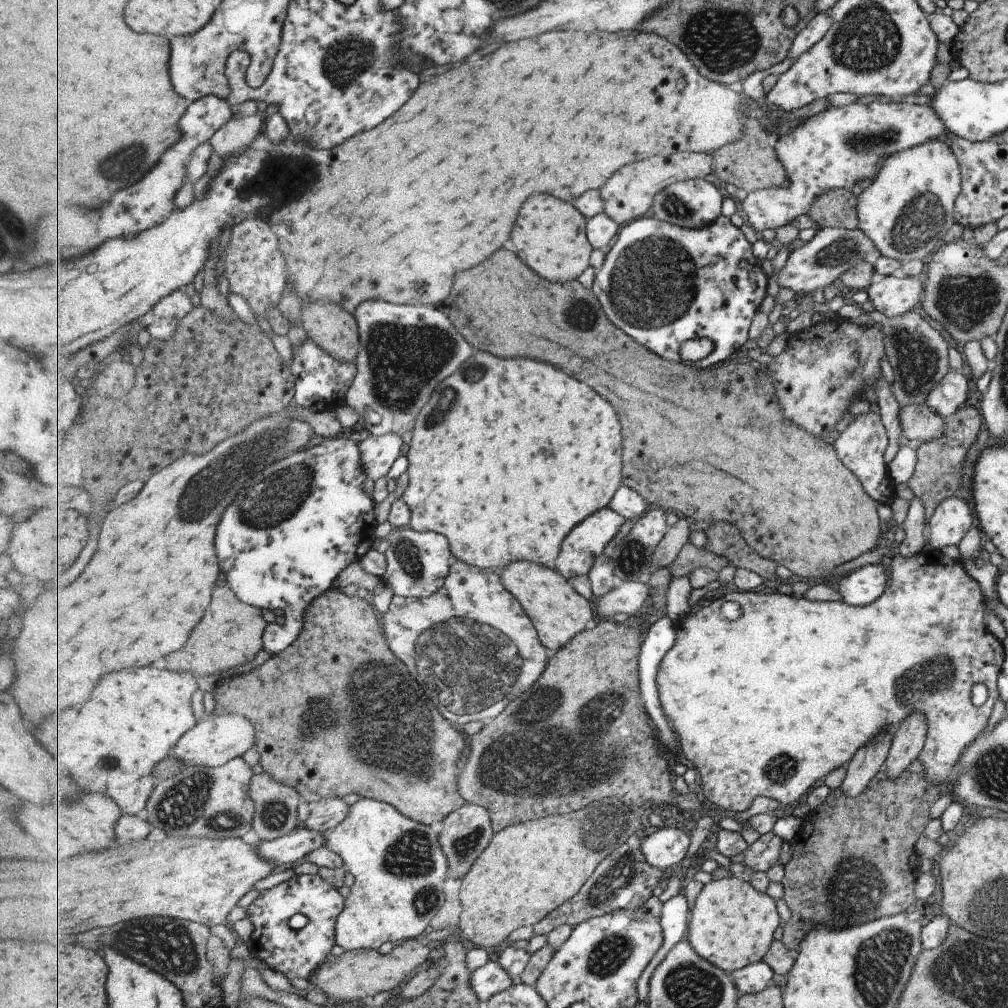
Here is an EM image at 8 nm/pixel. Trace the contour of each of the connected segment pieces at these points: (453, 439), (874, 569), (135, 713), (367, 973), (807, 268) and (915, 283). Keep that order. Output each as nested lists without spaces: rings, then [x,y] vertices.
[[[477,352],[471,364],[463,364],[463,372],[457,372],[451,380],[445,379],[435,388],[431,400],[423,406],[415,420],[415,429],[408,445],[408,484],[399,499],[407,502],[411,508],[410,527],[419,532],[435,531],[444,534],[450,541],[455,559],[482,569],[499,571],[517,560],[529,560],[556,569],[555,560],[558,559],[559,552],[562,552],[562,544],[569,532],[587,519],[587,516],[609,507],[623,483],[623,434],[615,408],[605,398],[601,398],[591,386],[579,382],[577,378],[571,378],[569,374],[557,370],[551,364],[543,364],[531,358],[497,358],[489,352]]]
[[[867,564],[839,580],[841,601],[851,606],[865,606],[878,599],[886,587],[888,571],[881,564]]]
[[[155,666],[113,672],[103,684],[99,684],[99,692],[95,692],[85,708],[71,708],[63,718],[61,714],[45,718],[43,724],[35,728],[35,738],[44,748],[47,760],[54,766],[63,764],[77,786],[88,792],[111,796],[119,803],[124,815],[142,816],[151,792],[157,786],[153,772],[155,766],[165,760],[182,736],[198,724],[193,710],[193,694],[197,688],[199,680],[189,672],[167,672]]]
[[[420,939],[402,941],[386,954],[377,950],[361,949],[352,950],[341,956],[329,956],[319,968],[309,976],[308,982],[319,988],[326,996],[333,1000],[341,1000],[343,1003],[355,1002],[355,1000],[372,999],[379,992],[395,994],[398,989],[407,982],[413,974],[424,968],[430,961],[431,948],[425,946]]]
[[[825,227],[817,229],[815,238],[793,251],[787,259],[785,268],[779,272],[777,283],[797,294],[812,295],[815,290],[825,288],[836,282],[840,274],[849,270],[857,262],[864,261],[866,253],[877,251],[873,242],[858,228],[841,229]]]
[[[901,273],[878,276],[867,289],[867,306],[885,316],[899,316],[921,301],[922,276],[907,276]]]

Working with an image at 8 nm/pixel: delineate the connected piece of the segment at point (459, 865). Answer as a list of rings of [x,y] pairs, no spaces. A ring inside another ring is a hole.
[[[466,802],[463,808],[455,810],[450,816],[447,816],[447,819],[443,820],[440,829],[439,842],[441,842],[447,862],[450,864],[449,878],[462,880],[493,840],[495,832],[491,828],[489,812],[481,805]]]

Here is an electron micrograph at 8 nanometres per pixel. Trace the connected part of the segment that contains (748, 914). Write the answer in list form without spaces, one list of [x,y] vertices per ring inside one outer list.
[[[731,876],[715,879],[705,885],[691,909],[687,938],[699,956],[730,974],[763,961],[782,923],[777,902],[771,896],[759,892],[753,884]]]

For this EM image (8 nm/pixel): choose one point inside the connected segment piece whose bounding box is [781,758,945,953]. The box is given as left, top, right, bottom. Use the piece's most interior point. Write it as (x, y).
(853, 861)

